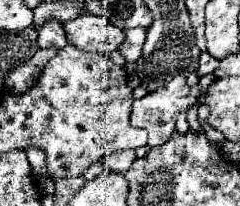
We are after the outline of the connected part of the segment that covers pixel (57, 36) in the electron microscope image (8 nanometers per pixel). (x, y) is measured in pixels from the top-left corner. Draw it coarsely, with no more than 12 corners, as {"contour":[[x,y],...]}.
{"contour":[[61,22],[35,28],[39,48],[65,48]]}

